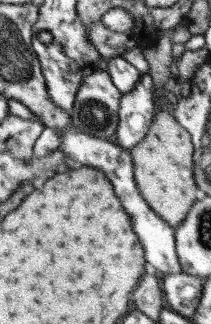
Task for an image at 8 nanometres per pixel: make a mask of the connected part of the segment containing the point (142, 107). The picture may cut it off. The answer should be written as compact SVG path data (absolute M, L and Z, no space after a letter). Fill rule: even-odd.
M141 74L139 84L119 99L115 135L117 146L124 151L138 145L148 133L155 111L151 83L149 75Z

